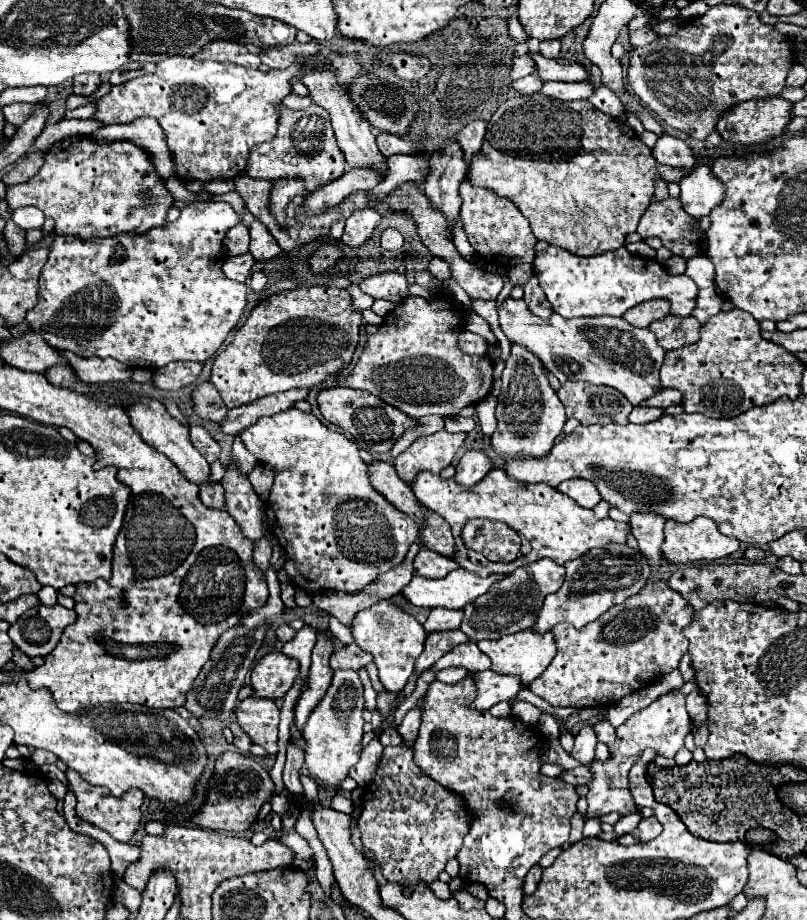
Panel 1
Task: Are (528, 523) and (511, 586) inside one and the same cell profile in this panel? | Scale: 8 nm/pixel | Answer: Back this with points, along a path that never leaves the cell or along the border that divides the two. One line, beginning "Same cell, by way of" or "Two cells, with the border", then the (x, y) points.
Two cells, with the border (507, 576), (516, 571), (516, 569), (524, 567), (524, 565), (531, 565), (534, 561), (544, 560), (545, 558), (564, 566)

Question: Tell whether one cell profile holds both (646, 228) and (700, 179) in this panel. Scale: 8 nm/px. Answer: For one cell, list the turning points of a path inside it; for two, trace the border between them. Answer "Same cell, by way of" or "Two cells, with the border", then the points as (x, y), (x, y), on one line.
Two cells, with the border (679, 198), (682, 207), (684, 208), (684, 211), (688, 213), (689, 216), (698, 219)

